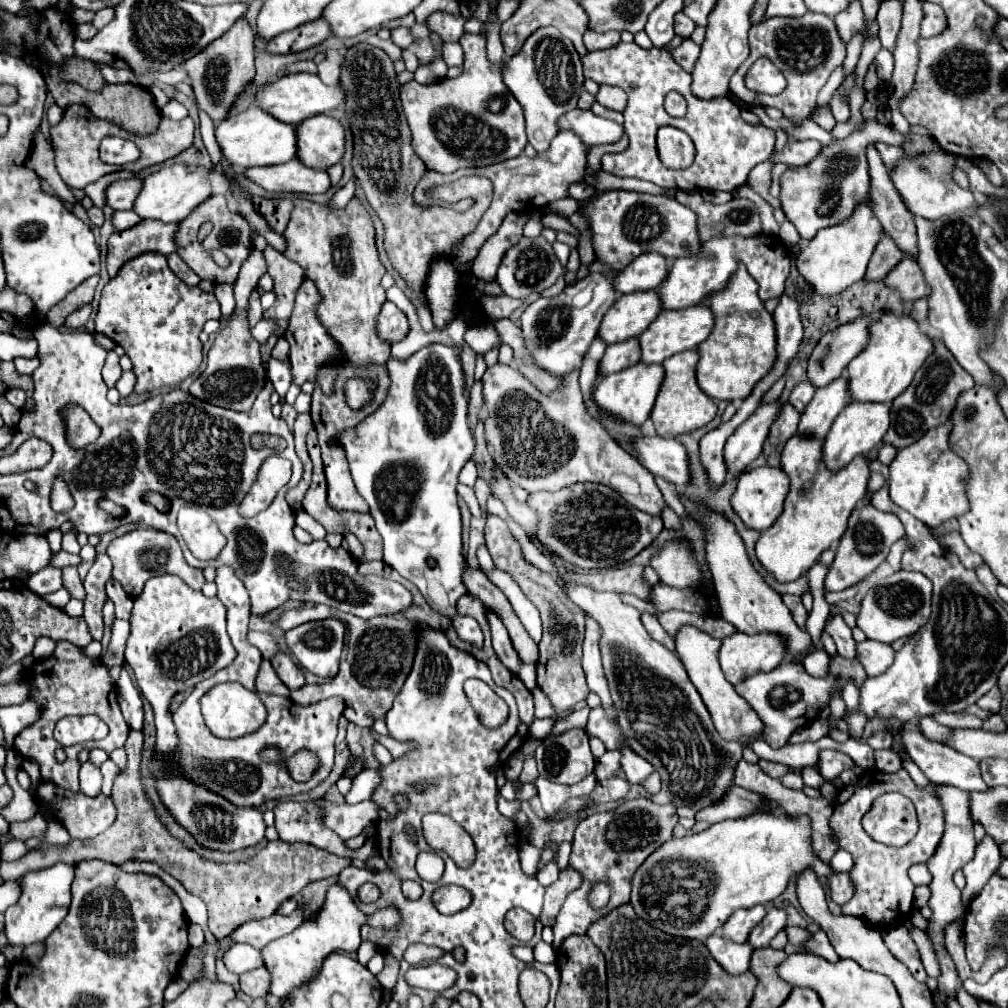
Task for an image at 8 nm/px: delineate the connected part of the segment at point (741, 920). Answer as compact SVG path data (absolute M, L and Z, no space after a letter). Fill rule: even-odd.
M761 904L753 906L753 908L747 908L747 910L737 910L721 926L721 936L725 936L727 940L733 940L733 942L745 942L751 928L755 924L759 924L765 914L767 914L767 908L761 906Z

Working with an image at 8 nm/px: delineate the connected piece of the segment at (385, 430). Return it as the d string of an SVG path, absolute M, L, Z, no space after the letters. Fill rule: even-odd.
M429 344L429 346L421 348L419 352L411 354L409 358L405 358L405 360L399 360L399 358L391 356L387 360L387 370L389 370L389 392L387 392L387 398L383 400L383 404L373 414L369 414L361 424L357 424L355 428L345 430L341 434L341 438L339 438L341 444L343 444L343 448L345 448L347 460L349 460L353 482L355 482L359 494L369 504L371 516L375 520L375 526L377 526L379 534L383 536L383 562L389 564L391 568L395 568L403 578L407 578L409 582L413 582L421 590L423 598L427 600L427 604L437 614L441 614L441 616L445 616L445 618L451 620L457 636L463 642L469 642L475 648L482 649L484 636L479 624L473 618L461 616L457 612L457 600L467 592L467 588L463 584L463 572L467 568L467 562L465 562L465 556L463 556L463 548L461 548L461 512L459 512L459 506L457 506L455 486L457 486L457 474L459 474L459 470L473 456L473 450L475 450L475 440L473 440L473 434L469 432L469 426L467 426L467 400L463 396L463 370L461 370L461 364L457 360L457 350L451 348L451 346L445 346L445 344ZM429 560L435 560L435 566L429 566Z

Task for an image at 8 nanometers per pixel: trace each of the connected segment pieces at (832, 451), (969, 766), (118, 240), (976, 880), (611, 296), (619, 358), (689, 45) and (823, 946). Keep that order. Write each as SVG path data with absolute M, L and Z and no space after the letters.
M847 404L823 440L823 462L831 472L845 468L855 456L869 454L889 428L889 404Z
M905 722L901 726L901 744L905 744L905 752L911 756L911 760L921 768L921 772L933 782L933 784L949 784L949 786L957 786L961 790L969 790L969 792L981 792L981 790L989 790L989 786L983 782L981 772L979 772L979 762L957 752L955 748L947 748L945 744L937 744L931 742L929 738L925 738L921 734L919 724L915 722Z
M141 220L129 230L113 232L109 238L109 252L107 252L107 270L109 276L115 276L117 270L129 260L137 258L145 252L159 252L171 254L175 252L173 234L177 224L163 224L159 220Z
M985 834L983 840L977 844L975 858L963 868L966 878L966 886L961 891L963 903L968 904L979 893L985 882L997 870L999 862L1001 862L999 846L991 836Z
M615 272L605 274L589 274L573 286L565 286L565 290L553 298L539 298L529 304L521 316L521 330L525 336L525 348L531 360L543 368L545 372L561 378L569 372L581 368L583 358L597 336L597 328L605 310L617 298L613 290Z
M625 340L621 344L609 344L601 362L599 362L599 374L609 376L615 372L621 372L633 364L639 362L639 340Z
M683 40L683 44L679 48L675 48L671 54L673 54L675 62L681 64L681 68L691 74L699 52L701 52L701 46L697 46L693 40Z
M817 930L817 932L813 934L813 938L811 938L809 942L805 942L803 946L791 946L791 944L787 944L787 946L785 946L785 952L797 952L797 950L813 952L813 954L825 956L827 960L833 960L833 962L839 958L839 956L835 954L835 950L833 950L833 946L831 946L829 938L825 936L825 930Z

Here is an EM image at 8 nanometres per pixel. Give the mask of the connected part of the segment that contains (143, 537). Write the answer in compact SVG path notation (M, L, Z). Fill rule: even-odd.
M133 530L133 532L127 532L127 534L115 538L109 544L107 554L113 560L113 578L133 598L137 598L141 594L143 584L149 578L161 576L161 574L175 574L175 576L183 578L183 582L187 586L197 588L197 590L201 590L201 586L205 584L203 572L199 568L189 566L187 560L183 556L179 556L179 542L175 540L175 536L171 536L167 532L155 532L155 530Z

